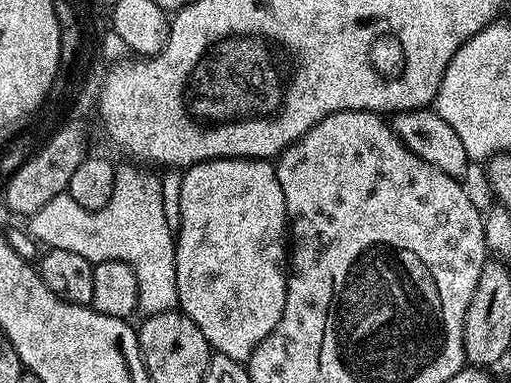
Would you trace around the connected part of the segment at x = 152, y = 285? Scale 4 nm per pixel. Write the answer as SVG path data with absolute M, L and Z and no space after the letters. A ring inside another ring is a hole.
M127 163L128 165L120 165L116 171L114 179L114 195L110 195L110 203L106 203L106 207L102 207L98 211L86 211L86 207L78 207L78 203L74 203L74 199L70 199L67 191L54 195L54 199L50 199L50 203L46 203L46 207L42 207L31 217L27 218L26 229L28 233L36 239L41 246L48 249L61 249L62 251L74 251L78 255L82 255L82 259L90 262L98 261L121 261L130 266L134 271L134 275L138 279L138 309L141 314L151 315L153 313L171 313L178 305L178 283L176 282L176 238L174 236L174 225L168 222L168 213L164 210L164 189L160 186L160 181L152 173L147 173L147 168L141 167L136 163Z

